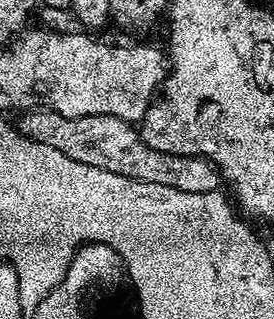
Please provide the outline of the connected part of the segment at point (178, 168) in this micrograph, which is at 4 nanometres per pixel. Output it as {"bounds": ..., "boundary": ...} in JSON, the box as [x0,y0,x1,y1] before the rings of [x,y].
{"bounds":[18,109,221,191],"boundary":[[[28,109],[23,113],[25,115],[21,117],[20,123],[18,122],[18,130],[22,134],[42,145],[54,145],[54,149],[62,149],[62,153],[66,153],[66,157],[74,157],[74,161],[106,169],[108,173],[118,173],[120,177],[170,185],[183,191],[216,191],[221,186],[220,168],[211,159],[198,155],[162,153],[148,144],[147,138],[138,130],[137,124],[128,123],[122,117],[114,115],[68,117],[47,109]]]}

